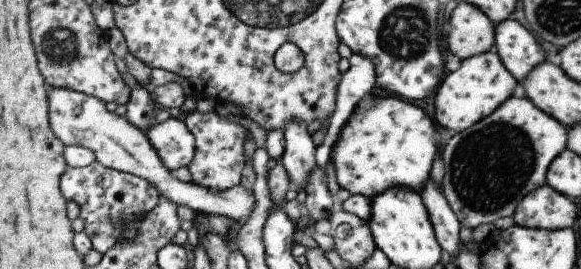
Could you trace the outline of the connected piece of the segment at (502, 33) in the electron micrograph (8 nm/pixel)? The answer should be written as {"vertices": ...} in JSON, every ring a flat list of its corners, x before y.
{"vertices":[[504,20,495,25,493,50,517,80,526,79,532,69,542,63,542,49,520,23]]}

